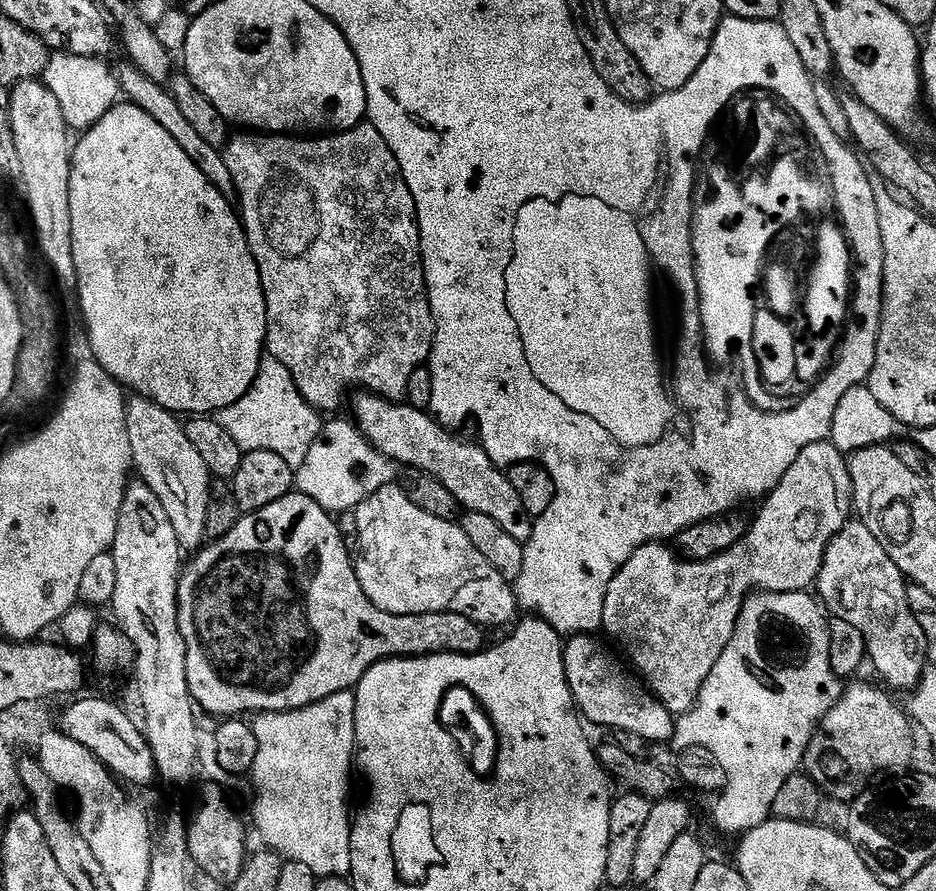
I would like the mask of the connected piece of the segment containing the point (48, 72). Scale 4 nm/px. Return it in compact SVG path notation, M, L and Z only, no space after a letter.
M56 52L49 55L48 65L43 74L43 82L58 98L62 114L69 129L87 130L95 126L121 99L120 81L115 71L104 65L103 59L94 56L75 56L69 52Z

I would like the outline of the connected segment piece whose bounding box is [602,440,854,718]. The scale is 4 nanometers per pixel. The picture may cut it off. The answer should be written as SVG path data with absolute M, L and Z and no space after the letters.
M828 440L806 446L794 466L786 470L782 482L763 497L760 506L756 520L754 516L748 525L748 533L730 550L706 562L698 562L684 559L667 543L647 544L634 550L606 590L603 631L608 631L628 651L631 667L673 717L683 716L696 705L706 678L710 678L710 670L714 670L714 664L722 658L722 650L726 650L734 634L740 611L749 596L757 590L803 592L815 585L830 542L850 523L854 512L852 479L845 453L839 452Z

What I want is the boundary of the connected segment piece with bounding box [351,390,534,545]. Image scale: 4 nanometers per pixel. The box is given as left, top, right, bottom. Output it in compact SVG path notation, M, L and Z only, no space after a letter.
M367 390L361 391L357 396L360 397L352 404L353 414L351 415L354 417L354 423L363 436L380 451L381 457L404 468L417 468L426 470L426 474L434 474L434 478L438 478L438 482L442 482L442 486L446 486L446 490L454 494L454 498L460 503L465 513L486 514L486 518L494 518L494 522L498 522L498 526L502 526L506 534L518 538L518 542L522 545L527 544L528 539L532 537L534 517L528 513L526 506L522 506L522 501L518 499L514 486L510 486L505 469L494 463L475 439L463 440L462 437L456 436L460 434L445 428L425 409L414 408L407 402L385 400L383 396L377 396L375 392Z

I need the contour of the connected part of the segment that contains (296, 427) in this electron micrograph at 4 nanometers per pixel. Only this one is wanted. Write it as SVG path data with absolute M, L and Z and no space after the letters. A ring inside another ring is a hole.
M265 355L254 378L251 390L238 402L226 406L218 413L220 425L238 442L244 453L270 451L284 458L288 466L298 469L306 462L310 446L324 429L325 421L313 404L302 396L290 370L273 356ZM321 419L321 420L320 420Z

